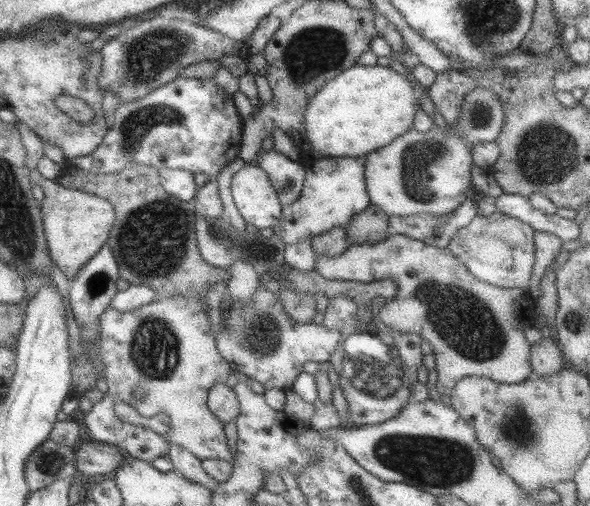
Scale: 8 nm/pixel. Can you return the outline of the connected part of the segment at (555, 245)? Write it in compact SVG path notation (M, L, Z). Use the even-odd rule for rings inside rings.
M535 232L534 234L534 265L530 278L530 287L536 287L538 279L543 277L543 273L551 265L553 259L558 255L563 256L563 241L553 233Z

